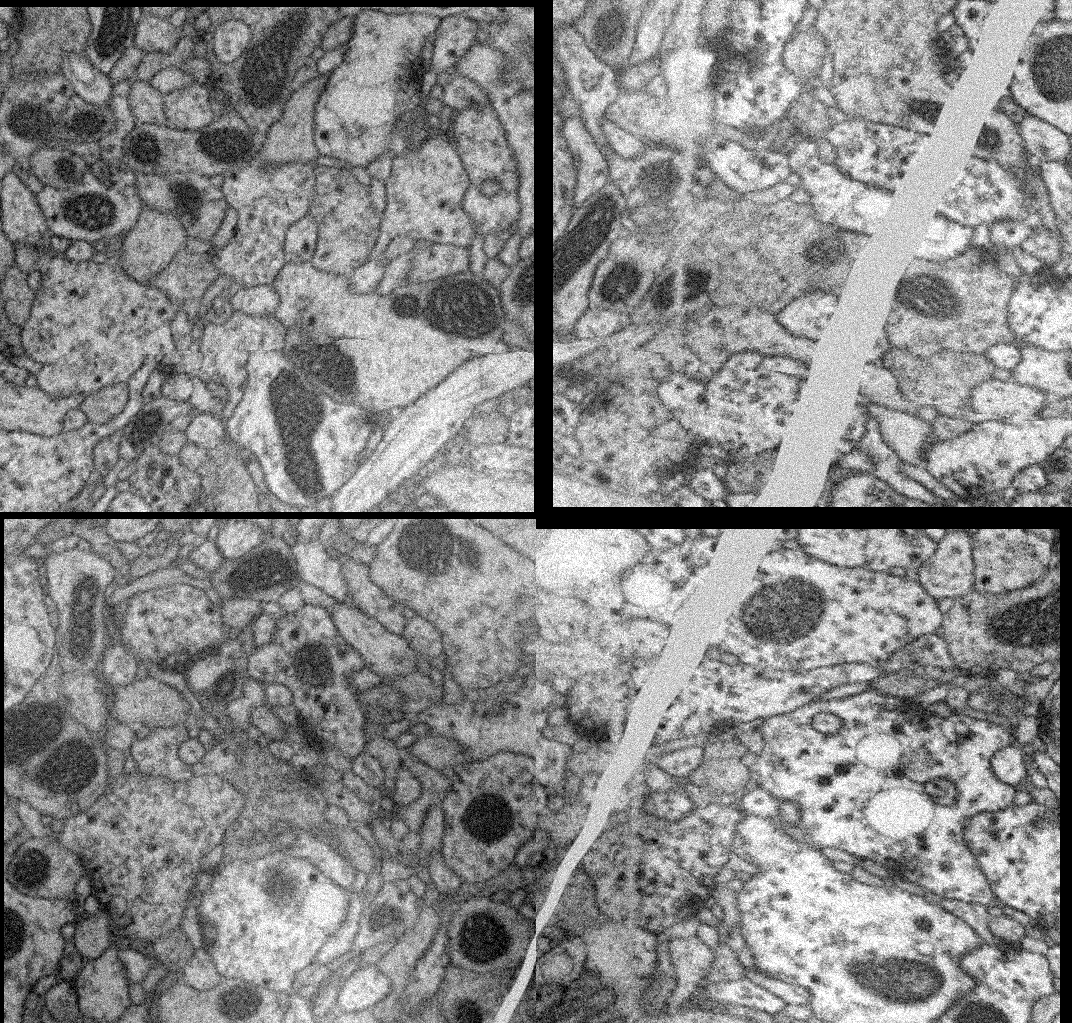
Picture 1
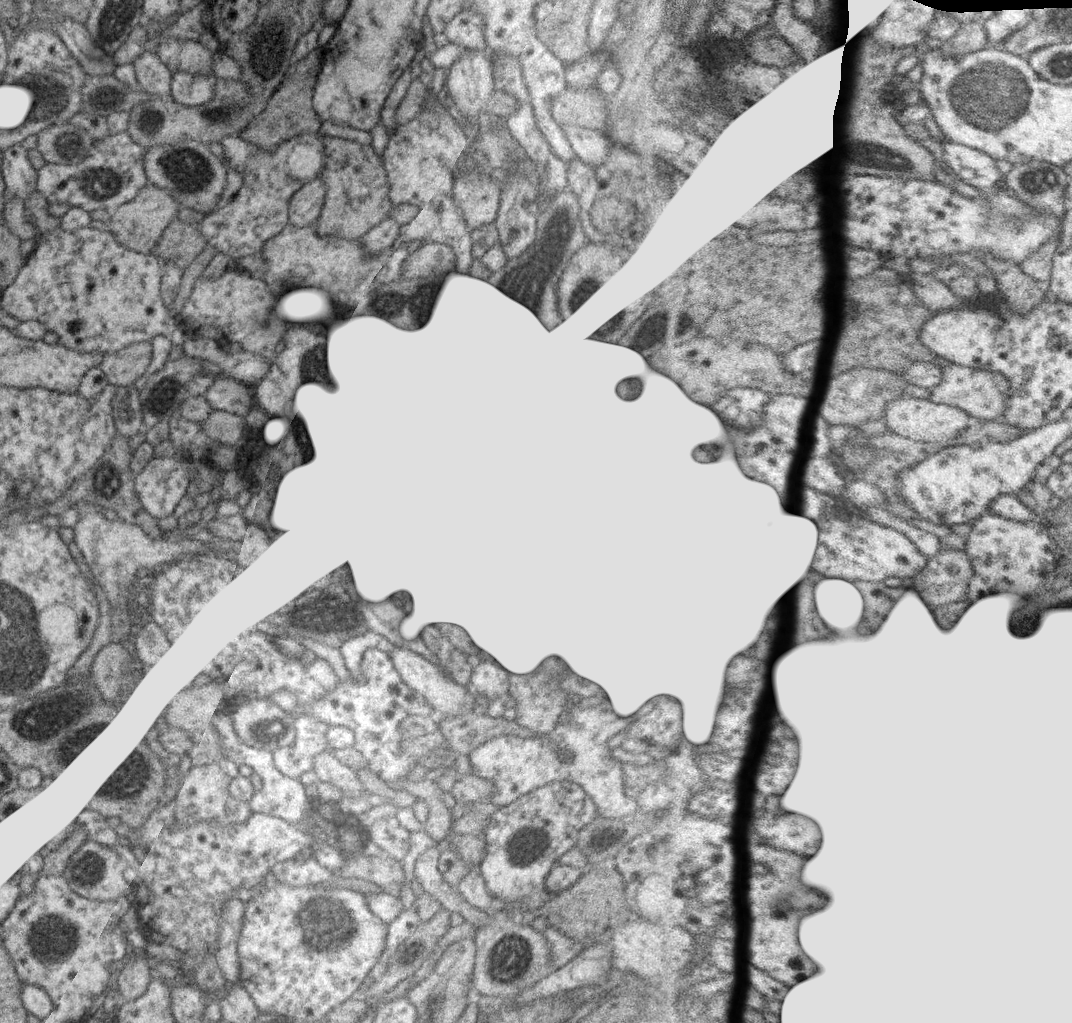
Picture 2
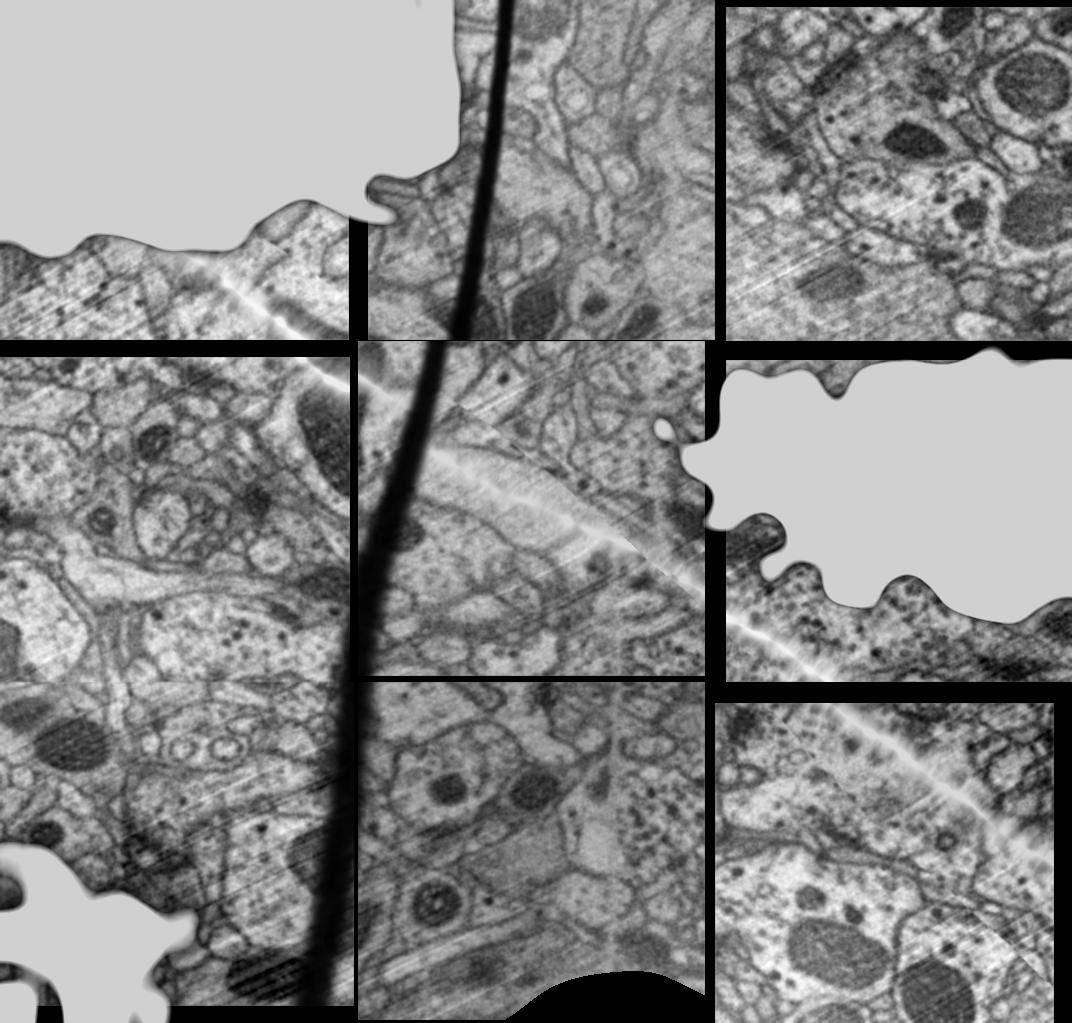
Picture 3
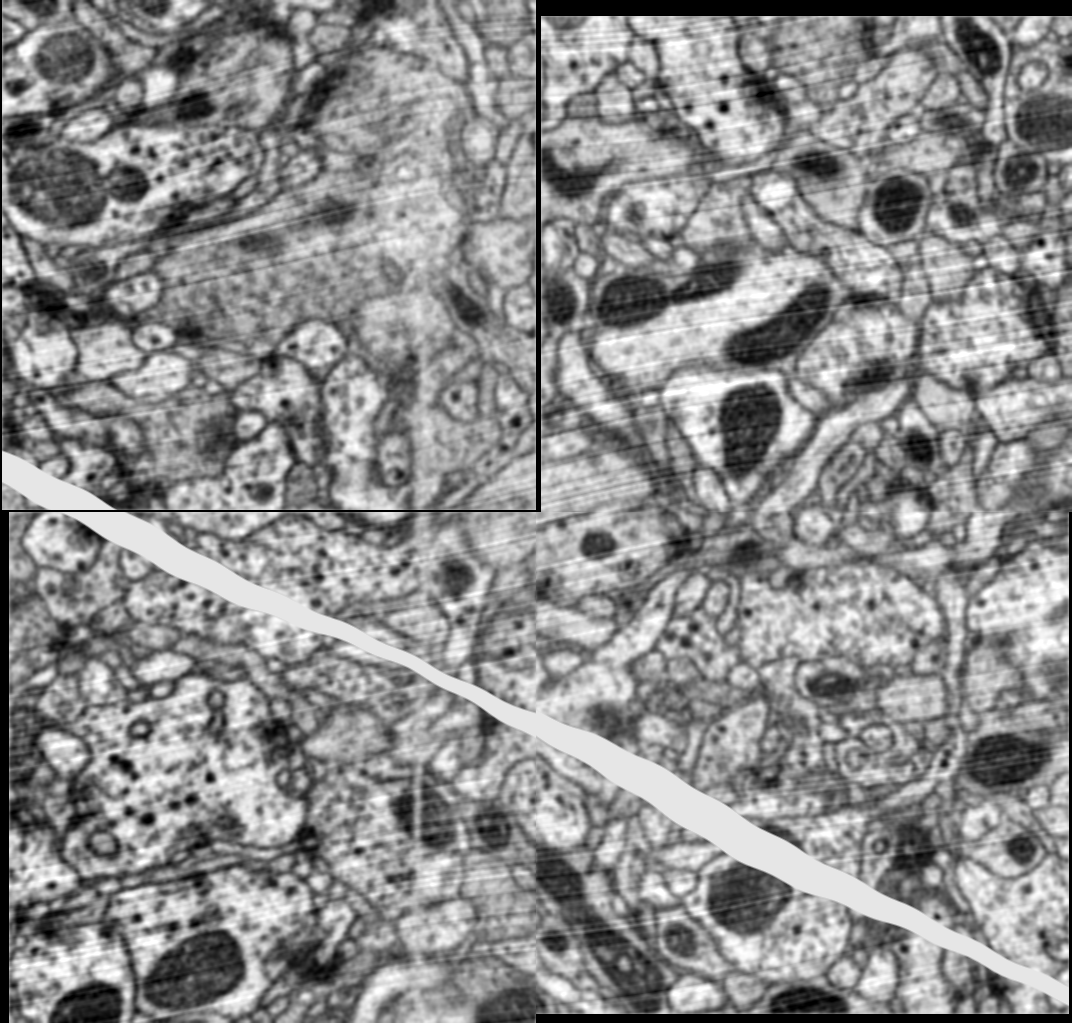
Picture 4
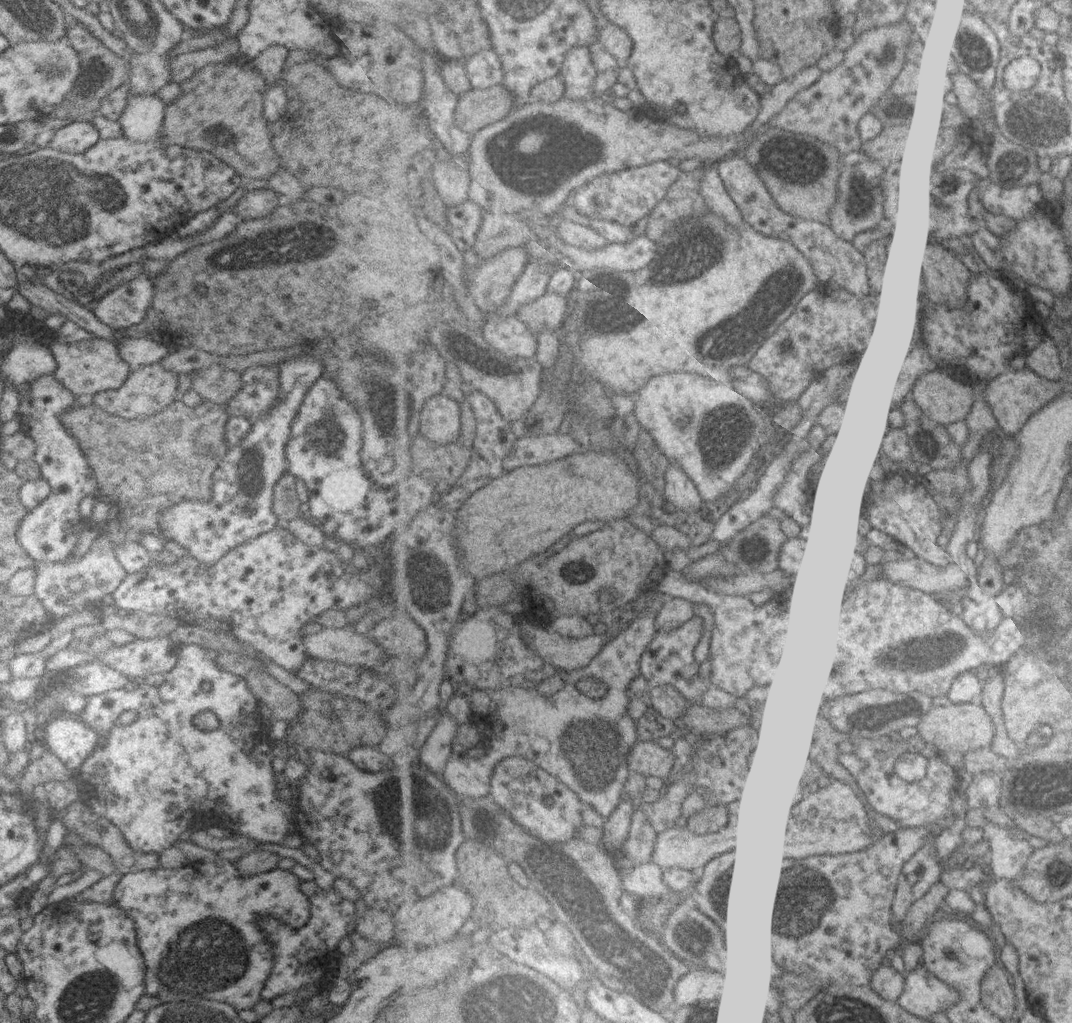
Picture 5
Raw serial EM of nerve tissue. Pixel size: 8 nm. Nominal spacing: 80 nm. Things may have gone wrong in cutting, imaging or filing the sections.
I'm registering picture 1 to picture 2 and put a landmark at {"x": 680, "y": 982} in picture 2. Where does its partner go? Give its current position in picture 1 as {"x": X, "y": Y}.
{"x": 641, "y": 979}

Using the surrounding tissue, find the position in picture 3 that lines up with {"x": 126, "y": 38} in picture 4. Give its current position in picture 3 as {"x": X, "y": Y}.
{"x": 972, "y": 67}

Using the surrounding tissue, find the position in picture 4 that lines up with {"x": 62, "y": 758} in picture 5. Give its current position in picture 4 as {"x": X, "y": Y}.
{"x": 61, "y": 773}

